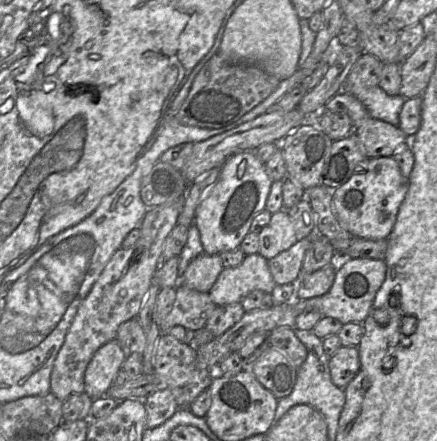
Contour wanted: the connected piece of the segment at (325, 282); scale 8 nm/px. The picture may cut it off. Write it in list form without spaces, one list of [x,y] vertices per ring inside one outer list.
[[[328,264],[312,273],[300,270],[296,281],[292,283],[295,290],[286,304],[289,306],[296,304],[294,301],[297,296],[301,300],[306,300],[325,295],[332,287],[335,274],[336,269],[333,264]]]

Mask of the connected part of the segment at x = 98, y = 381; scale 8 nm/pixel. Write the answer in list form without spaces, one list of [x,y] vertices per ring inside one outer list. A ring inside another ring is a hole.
[[[116,339],[100,347],[89,362],[84,375],[84,393],[91,399],[105,396],[127,356]]]

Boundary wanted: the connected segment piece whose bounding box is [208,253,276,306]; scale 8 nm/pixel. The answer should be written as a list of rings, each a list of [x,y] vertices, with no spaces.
[[[256,253],[245,255],[236,267],[223,268],[208,294],[216,306],[226,306],[241,303],[254,290],[271,294],[275,286],[268,260]]]

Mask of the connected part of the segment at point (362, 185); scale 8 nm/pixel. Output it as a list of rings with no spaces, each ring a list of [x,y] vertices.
[[[393,157],[364,159],[356,165],[349,180],[332,193],[332,206],[342,225],[355,237],[370,240],[387,239],[408,191],[405,178]]]

